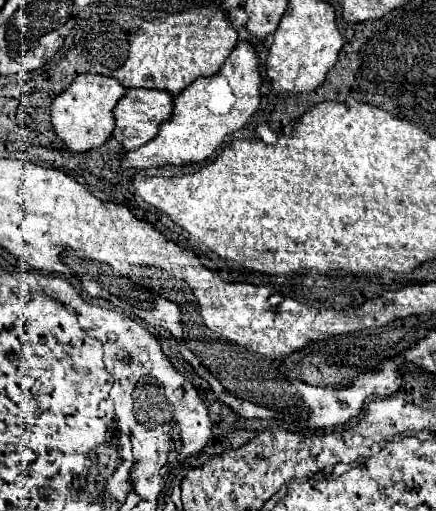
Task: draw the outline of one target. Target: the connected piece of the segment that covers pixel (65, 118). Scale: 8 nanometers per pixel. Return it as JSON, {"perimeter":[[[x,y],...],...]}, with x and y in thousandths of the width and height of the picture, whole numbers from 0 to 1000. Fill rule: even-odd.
{"perimeter":[[[179,145],[170,160],[124,192],[119,200],[119,247],[128,266],[147,278],[147,286],[165,297],[197,297],[206,290],[234,286],[261,254],[257,215],[266,211],[271,196],[289,184],[289,172],[257,157],[252,149],[225,145]]]}

